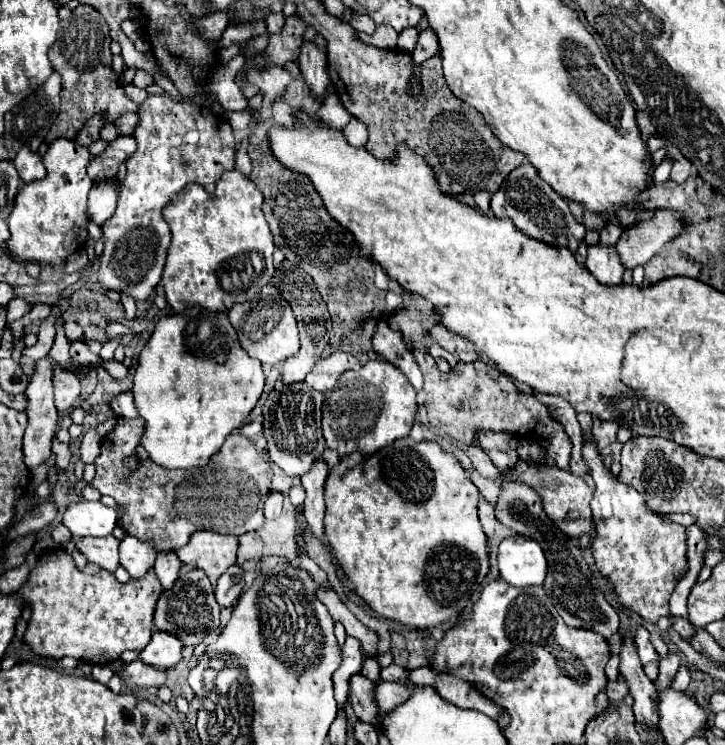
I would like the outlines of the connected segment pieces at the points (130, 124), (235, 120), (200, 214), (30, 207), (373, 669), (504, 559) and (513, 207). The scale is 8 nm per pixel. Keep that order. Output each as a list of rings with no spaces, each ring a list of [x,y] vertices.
[[[124,113],[124,115],[118,119],[118,123],[116,123],[114,127],[118,129],[118,133],[120,133],[120,135],[132,135],[132,131],[134,131],[136,123],[138,123],[136,113]]]
[[[248,111],[234,112],[228,115],[227,121],[233,130],[242,130],[248,127],[251,115]]]
[[[236,169],[226,171],[216,183],[216,191],[210,195],[202,185],[188,185],[184,191],[172,195],[164,207],[164,219],[172,231],[172,243],[168,249],[162,285],[168,305],[174,311],[184,311],[188,305],[198,305],[206,311],[230,311],[232,305],[252,299],[274,275],[272,265],[272,233],[262,213],[262,193],[258,187],[238,173]]]
[[[56,139],[48,145],[42,157],[46,177],[22,187],[16,195],[14,209],[8,217],[10,239],[6,241],[8,255],[14,263],[38,263],[38,265],[64,265],[66,257],[82,249],[88,241],[88,213],[86,201],[92,181],[88,179],[86,165],[90,153],[86,147],[76,145],[70,139]]]
[[[366,657],[364,665],[362,665],[362,675],[366,675],[366,677],[368,677],[372,683],[380,681],[380,665],[378,665],[374,659]]]
[[[512,535],[498,547],[498,567],[506,583],[514,587],[528,587],[544,583],[548,563],[542,547],[534,539]]]
[[[522,163],[508,175],[508,179],[504,179],[500,189],[492,195],[490,207],[496,217],[510,217],[514,225],[528,237],[546,241],[550,245],[568,245],[572,251],[576,251],[586,233],[584,225],[578,223],[570,213],[566,199],[556,195],[556,191],[538,175],[536,167],[530,163]]]

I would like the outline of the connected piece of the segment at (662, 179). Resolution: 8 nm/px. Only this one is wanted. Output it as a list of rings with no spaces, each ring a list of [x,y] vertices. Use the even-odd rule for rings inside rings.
[[[666,159],[666,161],[662,161],[662,163],[656,167],[656,171],[654,171],[654,177],[652,177],[654,185],[664,185],[664,183],[668,181],[668,173],[670,173],[670,161]]]

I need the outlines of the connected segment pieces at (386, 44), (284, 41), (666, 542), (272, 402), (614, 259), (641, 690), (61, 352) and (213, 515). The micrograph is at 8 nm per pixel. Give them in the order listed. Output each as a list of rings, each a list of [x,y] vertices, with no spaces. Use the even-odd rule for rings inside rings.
[[[376,27],[372,35],[366,33],[356,33],[364,43],[380,47],[380,49],[396,49],[396,37],[398,33],[392,31],[392,27]]]
[[[296,13],[286,17],[284,29],[276,35],[270,35],[266,53],[264,53],[264,57],[258,57],[256,65],[258,67],[262,67],[264,63],[284,65],[286,61],[298,59],[298,51],[300,51],[300,45],[302,45],[304,31],[306,31],[306,23]]]
[[[586,441],[584,447],[582,447],[582,455],[584,455],[584,461],[588,463],[590,467],[590,475],[596,483],[596,489],[594,489],[594,499],[592,499],[592,515],[594,515],[594,525],[596,525],[596,539],[592,543],[592,555],[596,559],[596,565],[600,569],[602,575],[606,575],[616,593],[618,593],[618,601],[632,609],[634,613],[642,615],[646,621],[650,623],[656,623],[658,617],[662,615],[668,615],[668,599],[670,599],[670,593],[674,589],[674,583],[676,579],[686,571],[686,533],[684,533],[684,525],[678,525],[678,523],[666,523],[662,521],[658,515],[654,515],[652,511],[648,511],[646,503],[644,503],[644,497],[620,483],[600,461],[600,453],[596,449],[596,445],[592,441]]]
[[[306,383],[284,385],[270,391],[268,395],[268,401],[264,405],[264,435],[268,439],[270,461],[276,463],[290,477],[304,475],[326,449],[320,427],[320,407],[322,393]]]
[[[602,243],[588,245],[586,267],[604,285],[622,283],[624,265],[620,263],[620,255],[616,255],[616,245],[602,245]]]
[[[626,633],[622,637],[622,651],[620,651],[620,677],[626,681],[630,695],[634,697],[634,715],[638,719],[638,723],[642,725],[658,725],[658,715],[656,715],[656,703],[658,703],[658,695],[656,695],[656,687],[654,683],[646,677],[642,663],[638,659],[636,653],[636,645],[634,645],[634,637],[632,633]]]
[[[61,314],[55,321],[56,336],[48,356],[56,360],[62,366],[62,369],[70,369],[70,365],[68,365],[70,342],[65,336],[64,323]]]
[[[140,417],[118,419],[116,427],[104,437],[102,453],[94,461],[96,477],[92,485],[102,495],[110,495],[118,501],[118,527],[124,533],[152,543],[158,553],[168,553],[184,547],[196,531],[210,529],[222,535],[244,535],[264,525],[262,511],[270,493],[272,467],[264,451],[258,451],[250,439],[232,433],[204,467],[170,471],[146,459],[136,473],[130,473],[124,467],[124,459],[136,451],[142,431],[144,419]]]

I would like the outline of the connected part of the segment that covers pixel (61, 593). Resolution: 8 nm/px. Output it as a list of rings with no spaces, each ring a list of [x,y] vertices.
[[[54,547],[40,555],[38,565],[14,595],[26,601],[32,609],[24,643],[34,655],[50,659],[62,659],[68,655],[104,665],[118,661],[124,651],[142,651],[150,643],[152,615],[160,593],[162,585],[154,569],[148,571],[144,579],[120,583],[104,569],[96,575],[78,571],[72,557],[64,549]]]

